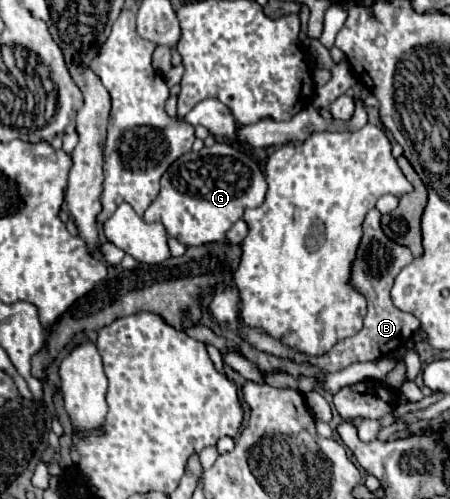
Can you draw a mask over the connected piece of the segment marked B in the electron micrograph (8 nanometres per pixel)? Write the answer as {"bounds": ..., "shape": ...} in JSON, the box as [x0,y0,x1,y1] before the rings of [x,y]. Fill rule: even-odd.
{"bounds":[210,208,420,374],"shape":[[[374,208],[368,212],[366,220],[364,220],[364,236],[360,240],[360,246],[358,246],[358,252],[356,252],[356,258],[352,262],[352,270],[350,270],[350,284],[356,292],[360,292],[366,302],[368,302],[368,314],[364,316],[364,326],[358,334],[346,338],[346,340],[340,340],[334,344],[334,348],[322,356],[308,356],[308,354],[302,354],[302,352],[296,352],[292,350],[290,346],[286,346],[284,342],[268,336],[264,330],[258,330],[258,328],[248,328],[242,318],[240,318],[240,294],[236,288],[232,286],[224,286],[220,288],[218,292],[214,292],[212,300],[210,300],[210,312],[212,312],[212,318],[216,322],[238,322],[238,332],[240,336],[256,350],[262,350],[266,354],[272,354],[276,358],[288,358],[296,364],[310,364],[310,366],[316,366],[328,374],[334,374],[338,370],[344,370],[346,366],[354,364],[354,362],[372,362],[372,360],[378,360],[398,348],[402,348],[410,336],[420,328],[420,322],[416,316],[412,314],[406,314],[402,310],[398,310],[392,300],[390,300],[390,288],[396,280],[396,276],[400,274],[400,270],[412,262],[412,252],[406,248],[406,246],[400,246],[396,242],[392,242],[380,228],[380,212]]]}

